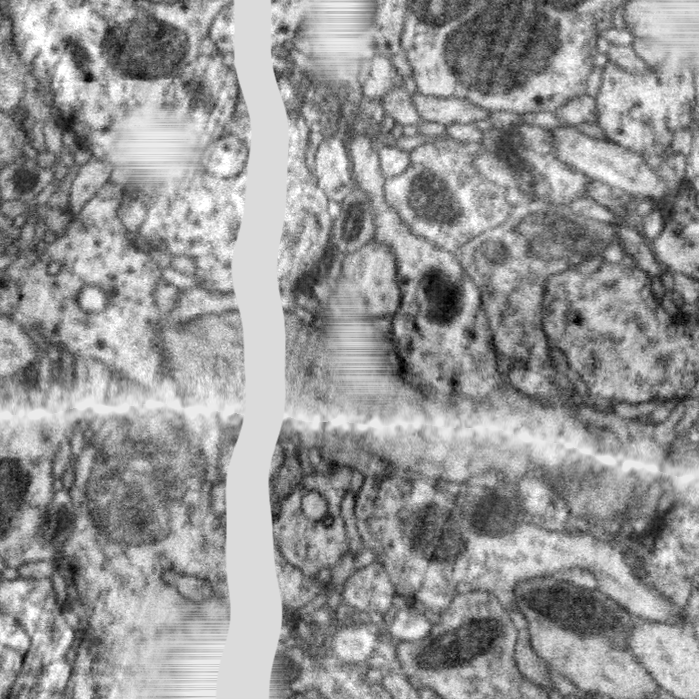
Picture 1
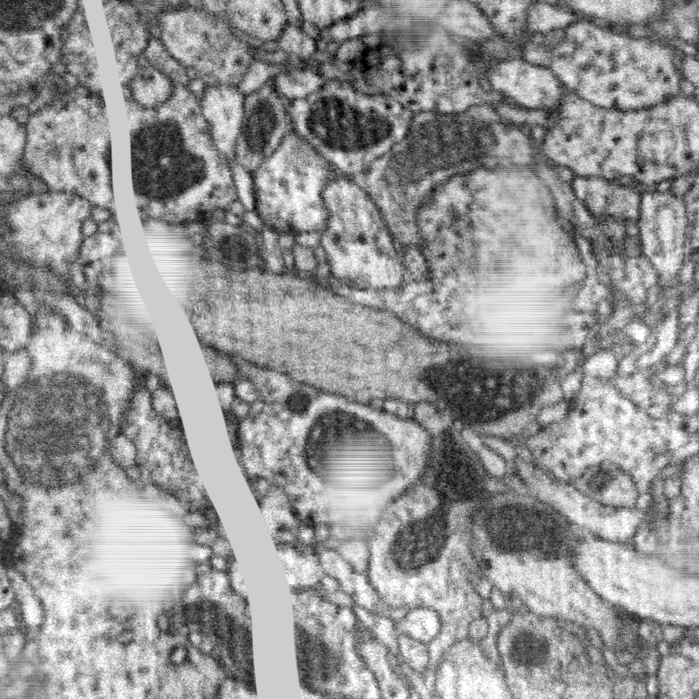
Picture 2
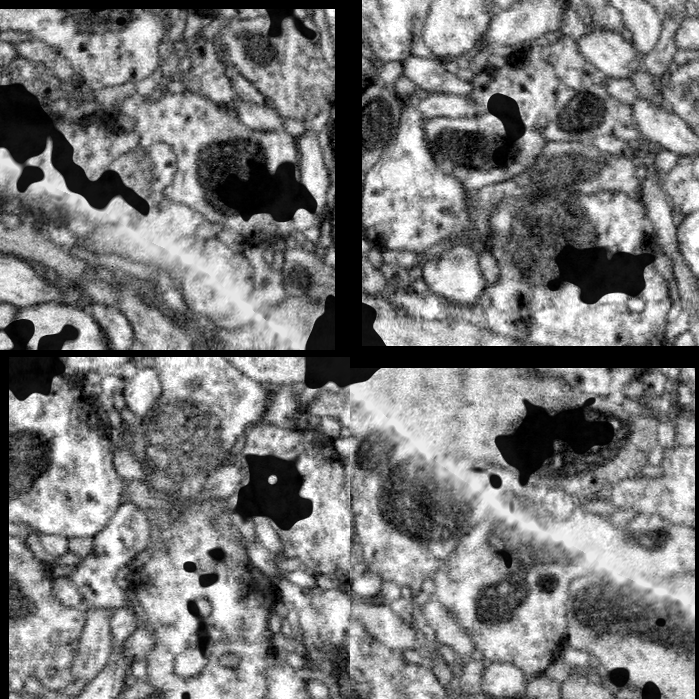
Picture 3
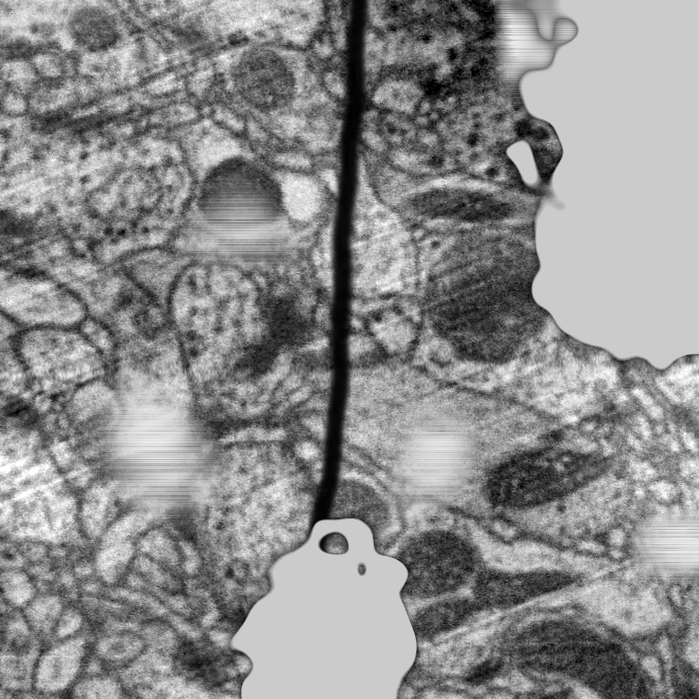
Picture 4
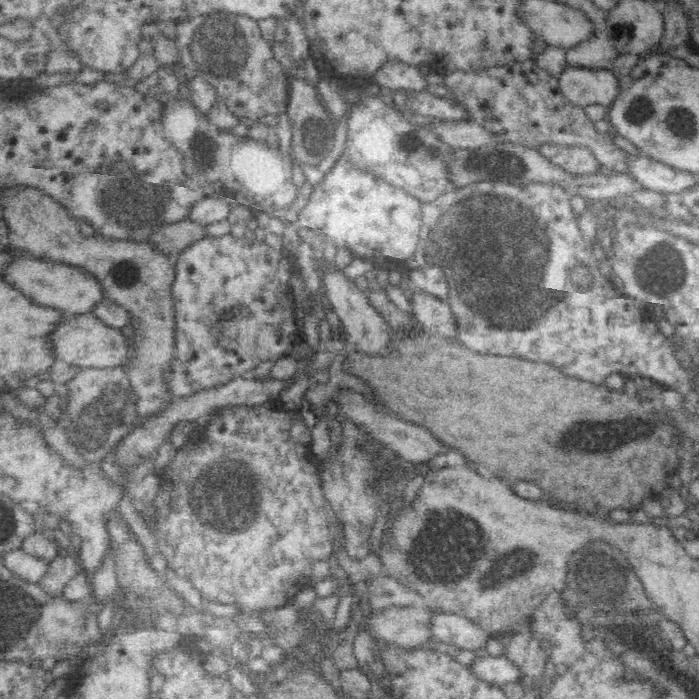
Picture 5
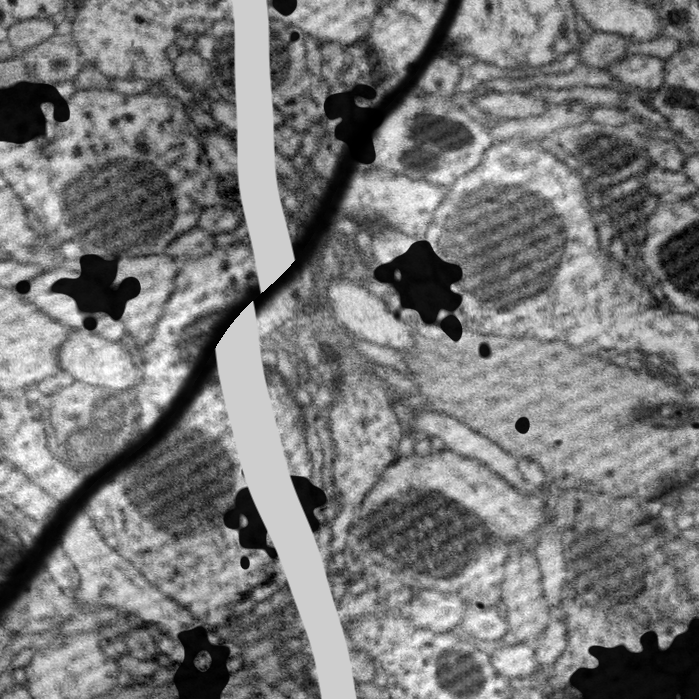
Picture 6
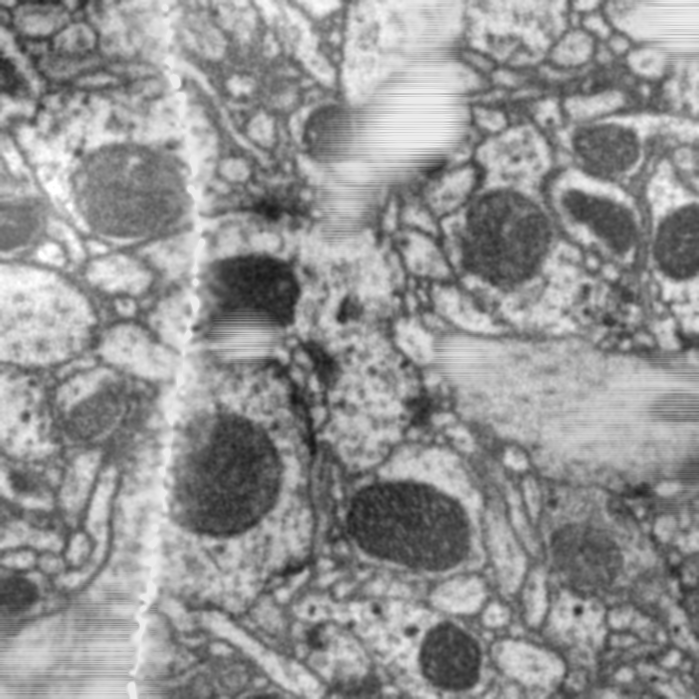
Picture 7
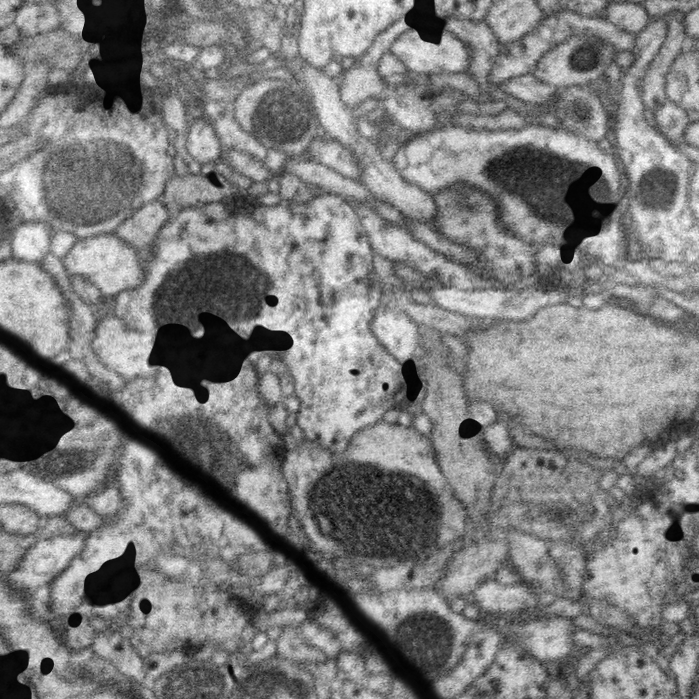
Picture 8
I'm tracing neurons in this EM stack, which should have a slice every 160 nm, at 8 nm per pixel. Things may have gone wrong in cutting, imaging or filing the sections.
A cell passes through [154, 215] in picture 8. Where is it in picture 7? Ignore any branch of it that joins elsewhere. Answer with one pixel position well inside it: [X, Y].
[167, 255]

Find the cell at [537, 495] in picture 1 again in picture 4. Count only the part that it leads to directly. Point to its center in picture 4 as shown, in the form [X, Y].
[448, 587]

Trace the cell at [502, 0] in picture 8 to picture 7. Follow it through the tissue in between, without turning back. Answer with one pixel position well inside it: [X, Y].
[578, 48]

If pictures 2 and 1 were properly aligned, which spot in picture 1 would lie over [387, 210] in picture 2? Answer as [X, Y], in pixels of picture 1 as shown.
[481, 297]

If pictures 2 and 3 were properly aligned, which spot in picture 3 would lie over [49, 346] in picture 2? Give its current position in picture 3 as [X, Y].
[172, 366]

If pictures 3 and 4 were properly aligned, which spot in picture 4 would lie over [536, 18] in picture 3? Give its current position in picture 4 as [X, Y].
[483, 73]

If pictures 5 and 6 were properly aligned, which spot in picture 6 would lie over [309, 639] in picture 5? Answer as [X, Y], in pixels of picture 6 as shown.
[271, 634]

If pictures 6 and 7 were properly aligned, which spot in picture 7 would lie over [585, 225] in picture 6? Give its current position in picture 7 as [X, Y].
[576, 219]

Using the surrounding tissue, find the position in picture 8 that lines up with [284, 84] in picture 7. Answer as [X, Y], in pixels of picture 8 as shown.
[236, 69]

